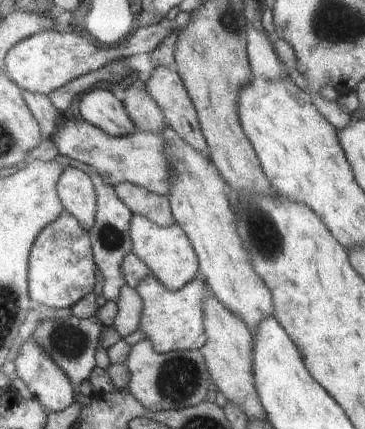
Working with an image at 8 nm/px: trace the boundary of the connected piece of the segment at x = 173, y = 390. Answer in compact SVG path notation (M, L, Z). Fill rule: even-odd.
M145 339L132 347L125 364L131 374L127 391L149 410L177 410L206 400L212 376L207 376L205 358L199 350L157 353L152 342Z

